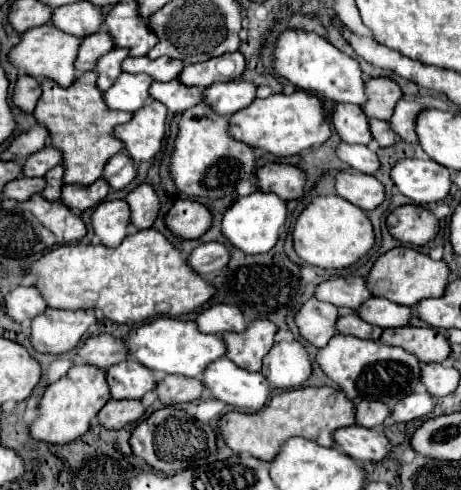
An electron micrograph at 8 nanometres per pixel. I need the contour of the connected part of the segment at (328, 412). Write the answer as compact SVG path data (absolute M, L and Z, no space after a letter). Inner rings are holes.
M293 388L289 392L273 396L259 412L227 412L219 420L219 430L225 444L237 454L251 454L259 460L271 460L277 456L281 444L293 436L313 440L319 446L331 448L333 432L343 426L355 424L353 402L335 388Z

